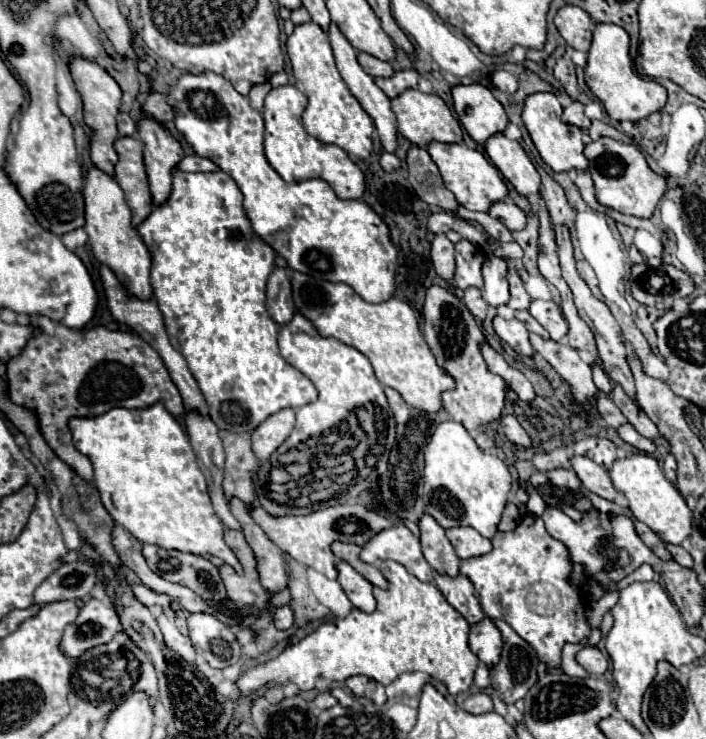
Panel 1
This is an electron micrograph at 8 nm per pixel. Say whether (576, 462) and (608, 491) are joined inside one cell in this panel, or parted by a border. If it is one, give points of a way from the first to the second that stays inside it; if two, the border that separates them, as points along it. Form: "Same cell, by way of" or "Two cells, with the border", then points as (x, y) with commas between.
Same cell, by way of (591, 482), (604, 492)

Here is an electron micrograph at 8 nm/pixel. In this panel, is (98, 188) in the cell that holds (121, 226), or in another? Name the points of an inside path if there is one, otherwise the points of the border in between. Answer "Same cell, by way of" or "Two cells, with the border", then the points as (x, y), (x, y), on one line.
Same cell, by way of (101, 227)

